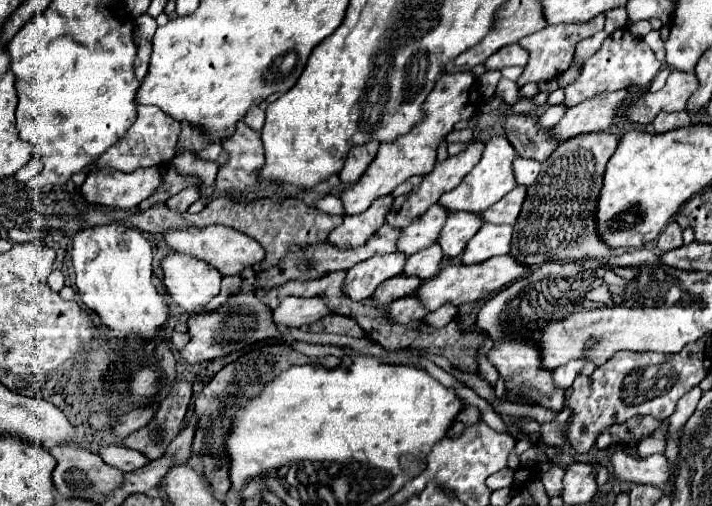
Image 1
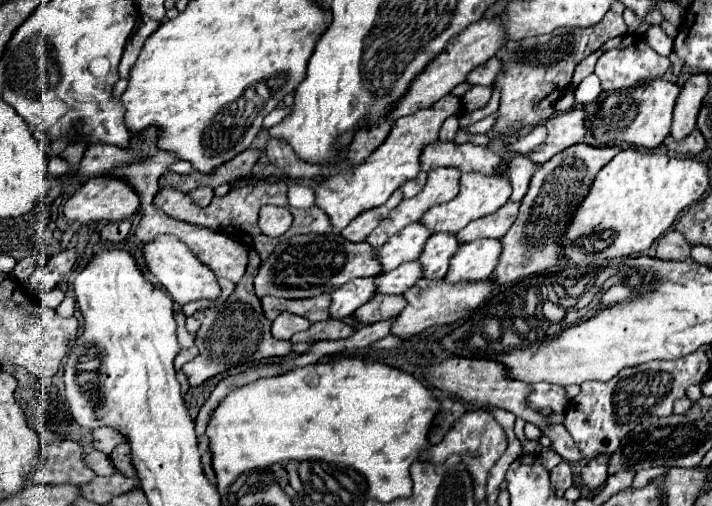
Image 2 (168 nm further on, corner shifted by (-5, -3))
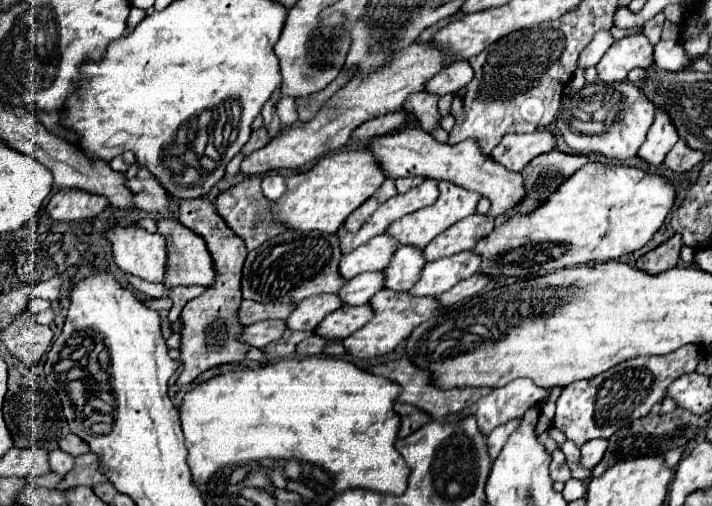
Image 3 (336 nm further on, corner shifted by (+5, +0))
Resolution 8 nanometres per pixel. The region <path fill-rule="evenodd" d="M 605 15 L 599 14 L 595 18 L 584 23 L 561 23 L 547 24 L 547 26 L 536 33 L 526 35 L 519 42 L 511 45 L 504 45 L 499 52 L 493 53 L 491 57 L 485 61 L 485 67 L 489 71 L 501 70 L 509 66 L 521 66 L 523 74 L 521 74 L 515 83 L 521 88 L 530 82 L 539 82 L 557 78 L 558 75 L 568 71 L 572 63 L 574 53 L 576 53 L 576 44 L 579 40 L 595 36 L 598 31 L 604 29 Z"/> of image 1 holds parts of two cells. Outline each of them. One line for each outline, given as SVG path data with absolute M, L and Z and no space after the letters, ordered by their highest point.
M599 14L595 18L584 23L561 23L547 24L547 26L536 33L526 35L522 40L519 40L519 45L528 51L528 63L523 68L521 74L515 83L521 88L523 85L530 82L539 82L557 78L558 75L568 71L572 63L574 53L576 53L576 44L579 40L595 36L598 31L604 29L605 15Z
M519 42L511 45L504 45L499 52L493 53L485 61L485 67L489 71L501 70L509 66L524 67L528 63L528 51Z

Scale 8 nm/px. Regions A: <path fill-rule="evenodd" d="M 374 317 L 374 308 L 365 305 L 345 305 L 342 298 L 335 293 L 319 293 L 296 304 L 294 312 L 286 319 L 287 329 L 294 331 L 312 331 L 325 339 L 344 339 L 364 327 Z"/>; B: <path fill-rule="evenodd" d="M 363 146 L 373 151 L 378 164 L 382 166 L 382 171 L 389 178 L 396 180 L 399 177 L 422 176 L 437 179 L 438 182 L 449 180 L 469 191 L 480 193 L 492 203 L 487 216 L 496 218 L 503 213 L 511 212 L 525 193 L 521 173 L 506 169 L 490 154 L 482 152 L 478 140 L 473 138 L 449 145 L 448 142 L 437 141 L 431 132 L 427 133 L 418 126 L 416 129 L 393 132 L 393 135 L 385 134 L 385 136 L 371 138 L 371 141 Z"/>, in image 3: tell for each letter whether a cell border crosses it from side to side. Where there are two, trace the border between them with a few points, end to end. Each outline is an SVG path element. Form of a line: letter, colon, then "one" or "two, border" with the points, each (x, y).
A: two, border (342, 303), (330, 312), (312, 331)
B: one

